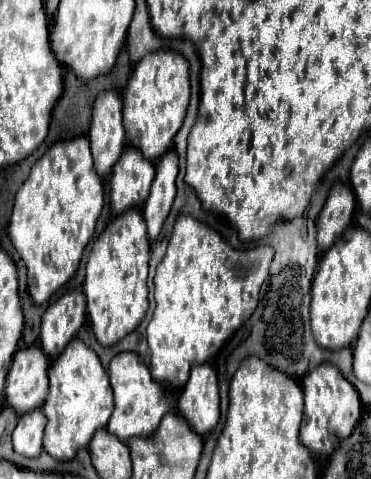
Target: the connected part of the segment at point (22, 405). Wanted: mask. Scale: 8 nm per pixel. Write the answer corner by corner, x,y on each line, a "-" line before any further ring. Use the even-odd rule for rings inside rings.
25,347
15,353
7,375
5,399
19,415
39,409
45,401
49,389
47,369
49,359
39,347

